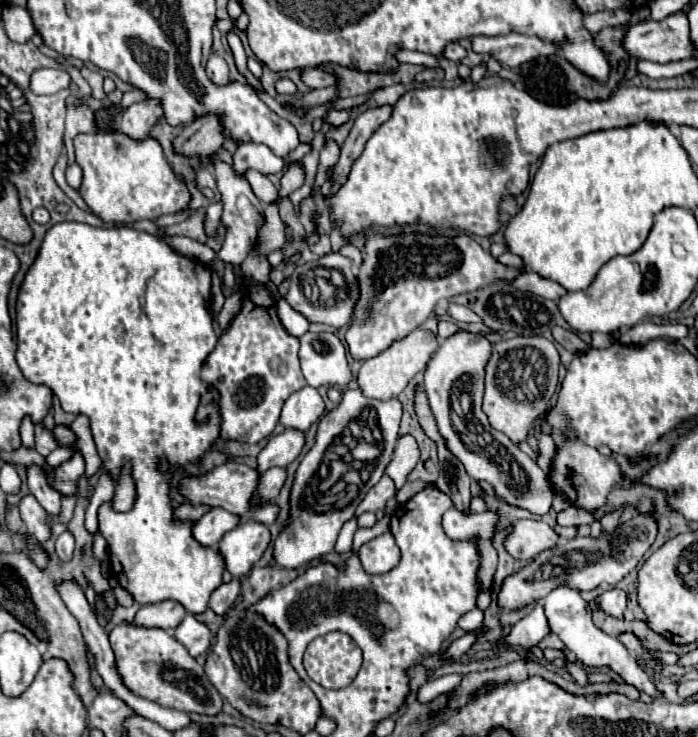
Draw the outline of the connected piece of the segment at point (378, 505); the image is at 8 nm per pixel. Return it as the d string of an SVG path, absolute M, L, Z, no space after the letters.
M382 476L380 482L376 486L370 488L370 492L364 496L364 500L360 502L360 506L356 508L355 516L359 517L362 512L376 512L382 510L386 506L386 502L394 496L394 482L390 480L390 476Z

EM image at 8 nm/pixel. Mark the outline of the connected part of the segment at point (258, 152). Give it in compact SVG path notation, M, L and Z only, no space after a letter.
M246 142L246 144L240 144L238 150L234 152L234 164L232 166L234 166L234 172L238 176L244 176L248 170L258 170L260 174L268 176L268 174L282 172L284 166L300 160L308 152L310 152L310 144L300 144L294 152L280 158L264 144Z

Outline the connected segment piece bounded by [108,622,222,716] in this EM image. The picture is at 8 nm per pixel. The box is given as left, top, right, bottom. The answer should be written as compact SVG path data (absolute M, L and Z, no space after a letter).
M120 624L110 634L110 646L116 658L116 672L122 678L122 684L160 706L216 716L222 710L222 698L218 690L210 684L204 674L204 668L178 644L172 636L168 636L160 628L138 628L134 624Z

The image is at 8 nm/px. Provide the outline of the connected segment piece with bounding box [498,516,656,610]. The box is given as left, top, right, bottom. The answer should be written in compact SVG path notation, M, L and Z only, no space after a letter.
M636 516L632 518L630 522L626 524L620 524L618 530L612 534L612 536L600 536L598 540L594 538L582 538L582 536L576 536L574 540L566 540L566 542L558 542L556 546L544 550L542 554L538 554L530 564L526 564L524 568L520 568L518 572L510 574L504 578L502 582L502 588L498 592L498 606L502 610L522 610L526 608L528 604L544 598L546 594L550 594L550 590L558 588L558 586L568 586L572 590L578 590L578 592L588 592L588 590L594 590L596 586L600 584L616 584L620 582L630 570L634 570L638 566L638 562L642 560L642 556L646 554L646 550L652 546L656 538L656 522L648 516Z

